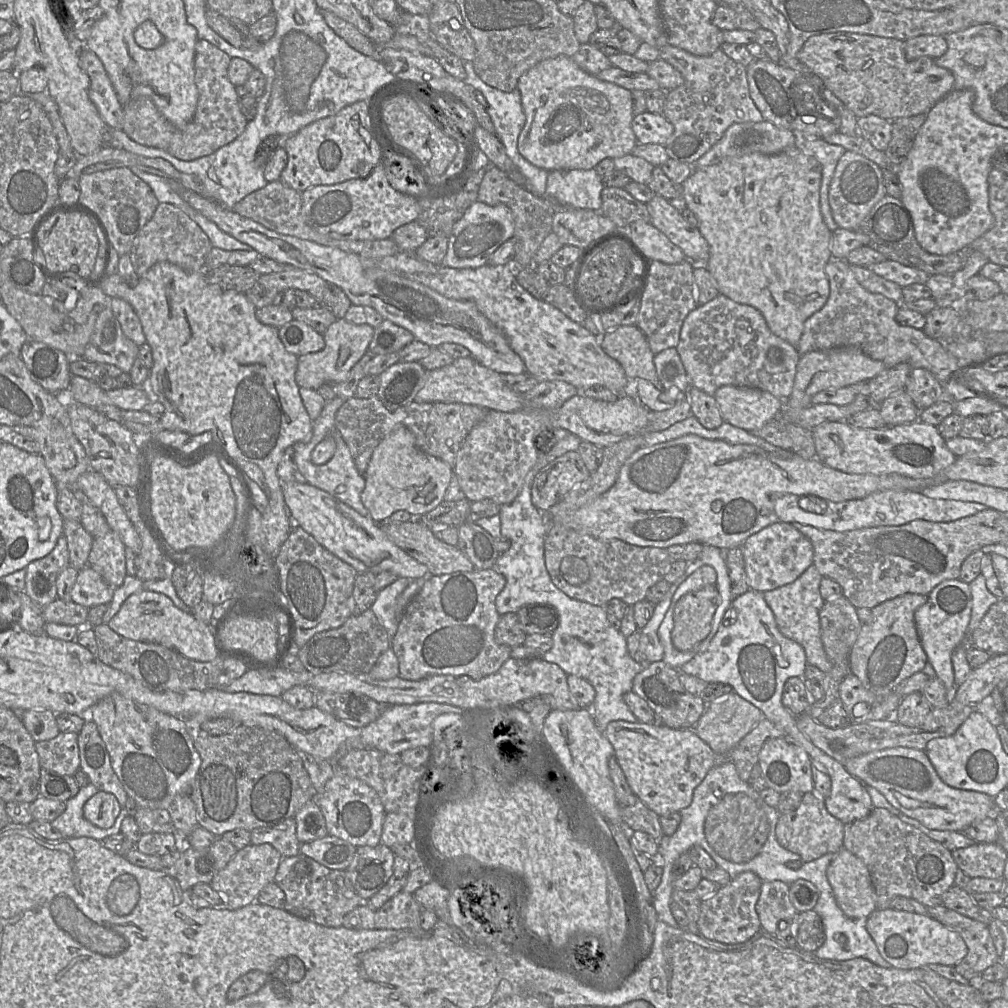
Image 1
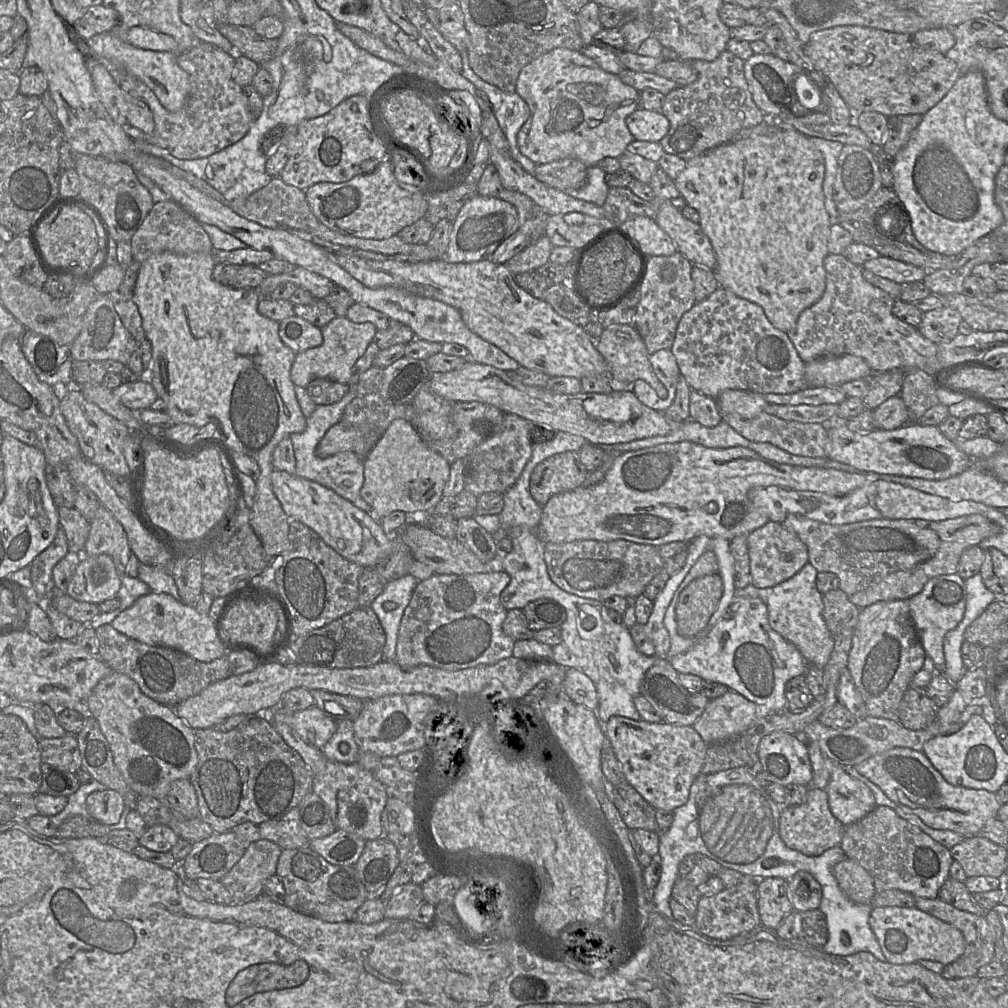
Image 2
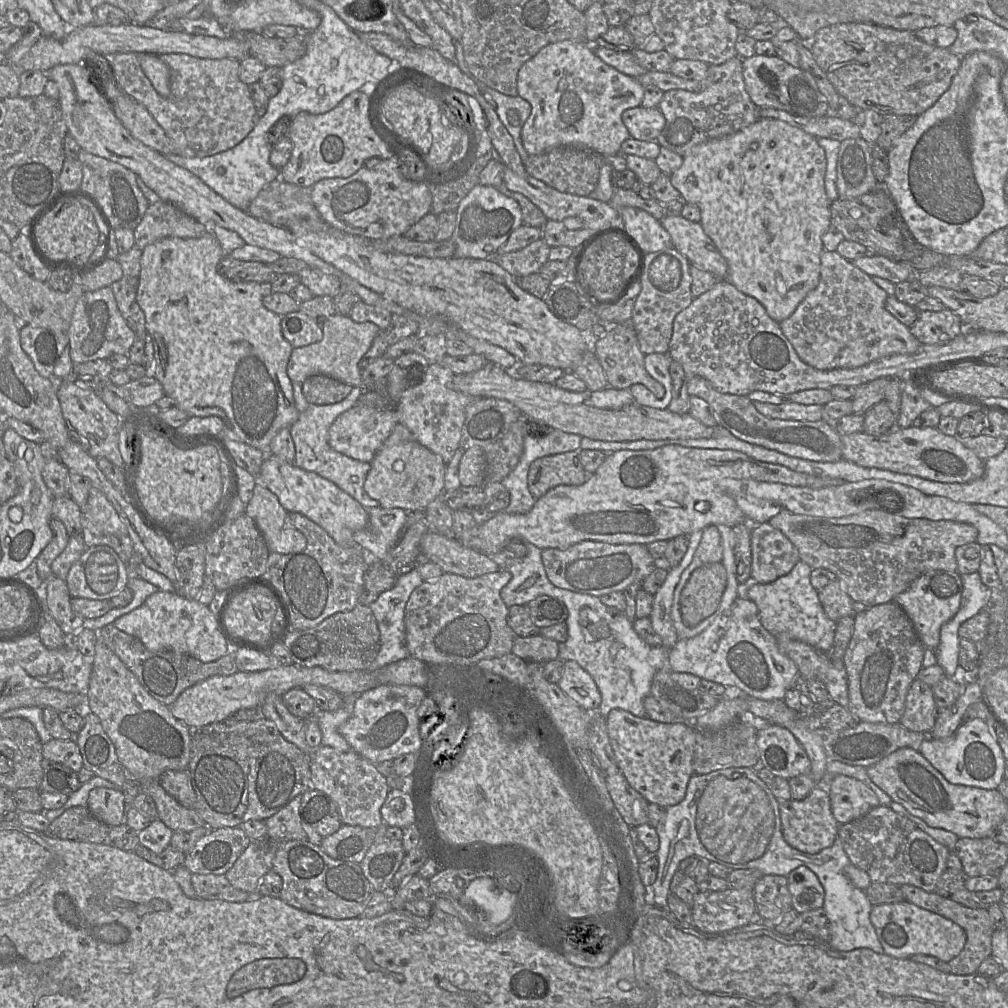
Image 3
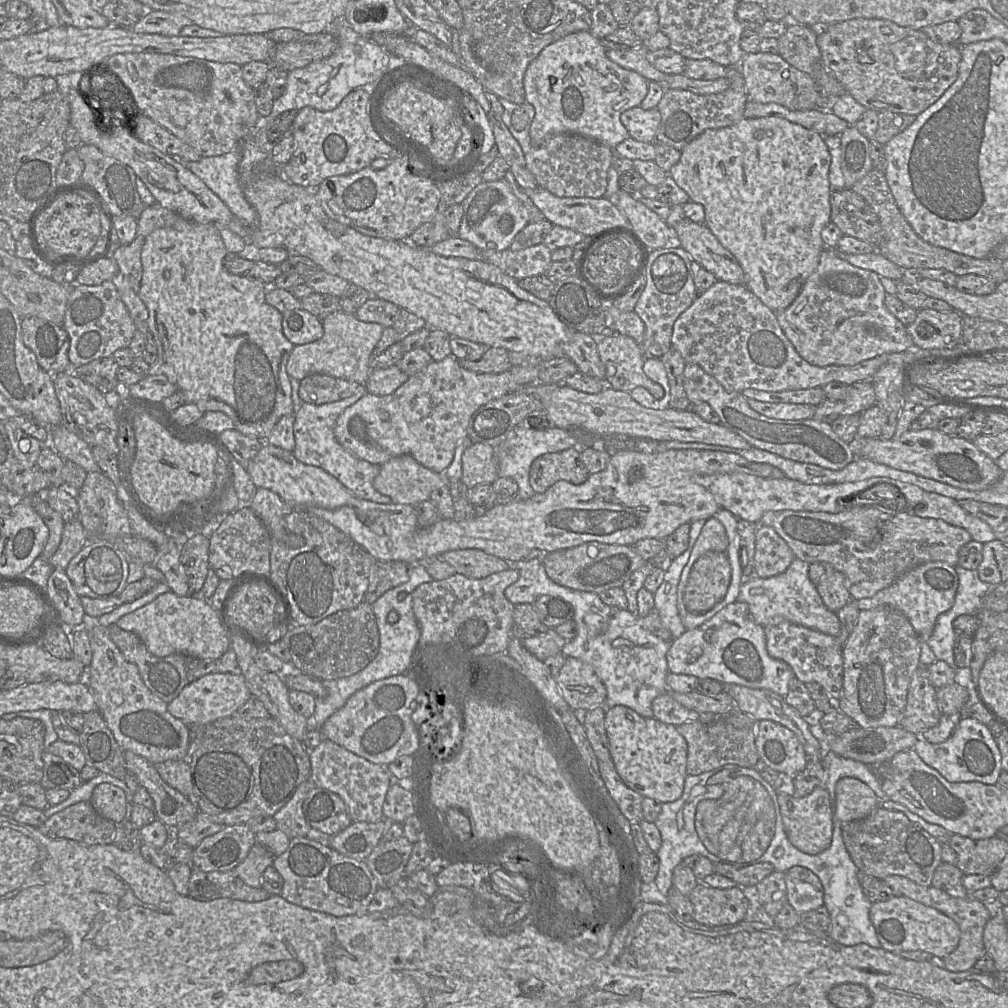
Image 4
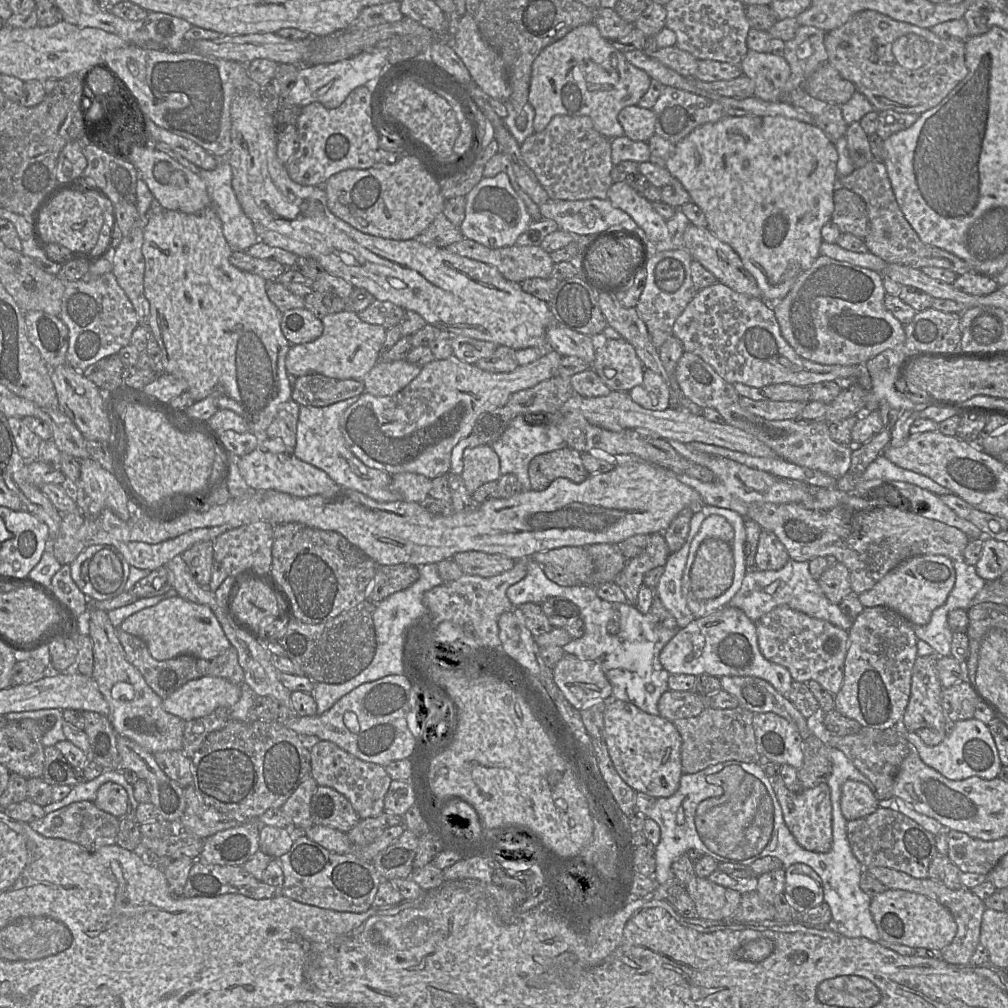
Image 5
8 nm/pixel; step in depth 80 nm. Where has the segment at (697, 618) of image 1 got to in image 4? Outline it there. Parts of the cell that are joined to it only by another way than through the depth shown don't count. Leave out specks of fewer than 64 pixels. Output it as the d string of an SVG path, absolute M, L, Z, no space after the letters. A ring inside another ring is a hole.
M708 551L693 564L684 590L688 611L702 614L720 602L729 587L731 565L726 552Z

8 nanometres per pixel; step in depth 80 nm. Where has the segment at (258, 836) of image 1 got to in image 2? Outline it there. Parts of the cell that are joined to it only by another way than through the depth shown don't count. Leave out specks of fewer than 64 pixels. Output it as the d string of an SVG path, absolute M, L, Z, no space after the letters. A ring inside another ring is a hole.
M299 808L291 809L279 820L269 820L258 825L260 839L276 843L282 850L309 846L309 839L299 821Z

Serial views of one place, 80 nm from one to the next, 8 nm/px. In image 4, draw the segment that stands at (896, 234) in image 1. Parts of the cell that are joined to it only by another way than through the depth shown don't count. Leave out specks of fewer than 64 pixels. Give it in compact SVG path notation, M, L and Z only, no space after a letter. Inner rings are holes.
M849 188L834 190L830 196L830 206L830 221L837 225L844 235L855 237L877 248L883 238L882 227L877 214L862 196Z

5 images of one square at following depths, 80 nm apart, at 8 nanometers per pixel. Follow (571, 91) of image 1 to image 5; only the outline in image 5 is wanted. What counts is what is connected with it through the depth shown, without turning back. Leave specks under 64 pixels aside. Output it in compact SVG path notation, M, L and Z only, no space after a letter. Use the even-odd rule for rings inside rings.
M594 23L580 25L560 40L545 47L532 64L528 102L535 110L534 131L544 130L556 115L589 116L595 129L605 137L613 139L623 136L624 129L618 120L618 114L623 108L639 102L647 92L650 81L650 76L644 70L628 62L623 52L602 37Z

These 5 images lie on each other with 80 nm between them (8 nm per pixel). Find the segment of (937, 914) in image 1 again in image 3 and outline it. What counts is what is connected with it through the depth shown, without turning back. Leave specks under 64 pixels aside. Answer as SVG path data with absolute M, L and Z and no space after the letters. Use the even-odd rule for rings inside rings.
M904 884L899 887L906 901L948 918L964 929L966 933L965 946L957 957L948 962L951 973L955 975L969 975L977 972L981 963L992 954L992 935L996 929L987 910L987 906L970 908L943 897L935 891L927 892L922 888L909 884Z

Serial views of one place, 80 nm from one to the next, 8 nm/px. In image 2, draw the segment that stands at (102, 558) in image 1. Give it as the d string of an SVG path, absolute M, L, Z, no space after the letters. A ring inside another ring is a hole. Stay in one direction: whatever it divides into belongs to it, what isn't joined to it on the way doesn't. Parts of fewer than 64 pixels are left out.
M103 505L90 521L90 531L83 556L109 555L120 576L125 575L132 551L122 524Z

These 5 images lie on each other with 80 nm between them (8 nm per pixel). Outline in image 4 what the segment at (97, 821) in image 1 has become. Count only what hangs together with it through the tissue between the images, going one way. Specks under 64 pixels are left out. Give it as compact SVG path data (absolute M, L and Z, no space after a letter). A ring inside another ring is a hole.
M101 783L93 790L90 803L104 818L119 823L123 820L126 811L124 791L110 783Z

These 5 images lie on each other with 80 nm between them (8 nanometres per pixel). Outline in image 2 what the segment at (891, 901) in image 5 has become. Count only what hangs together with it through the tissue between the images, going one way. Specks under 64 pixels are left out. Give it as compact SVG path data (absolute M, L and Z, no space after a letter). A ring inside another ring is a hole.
M873 907L869 925L880 944L886 961L892 964L916 963L920 960L952 964L965 951L965 938L958 928L917 907Z

